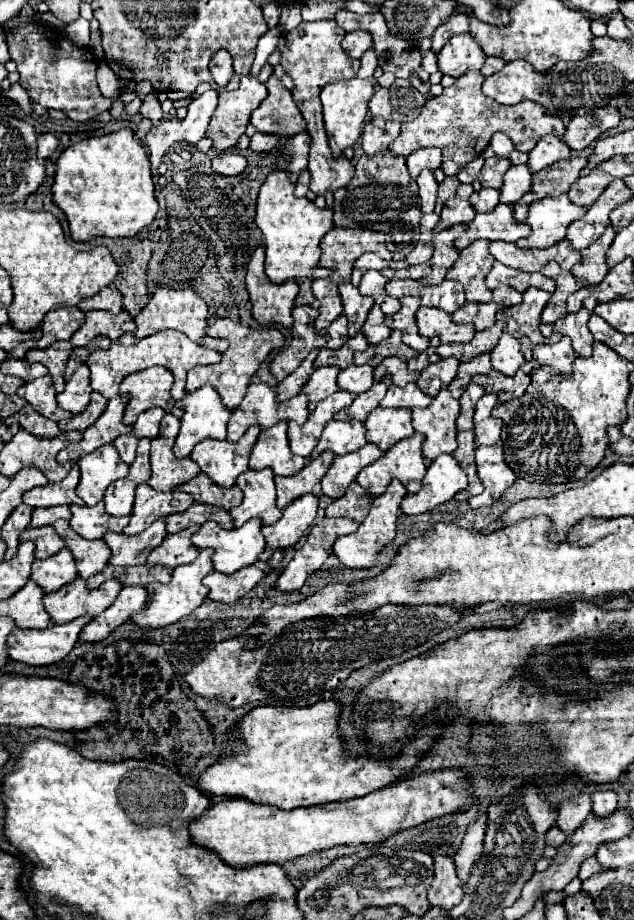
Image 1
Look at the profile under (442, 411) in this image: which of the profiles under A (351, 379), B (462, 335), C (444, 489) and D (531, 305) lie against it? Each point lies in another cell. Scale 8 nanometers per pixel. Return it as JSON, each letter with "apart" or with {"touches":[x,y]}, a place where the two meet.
{"A":"apart","B":"apart","C":{"touches":[439,455]},"D":"apart"}

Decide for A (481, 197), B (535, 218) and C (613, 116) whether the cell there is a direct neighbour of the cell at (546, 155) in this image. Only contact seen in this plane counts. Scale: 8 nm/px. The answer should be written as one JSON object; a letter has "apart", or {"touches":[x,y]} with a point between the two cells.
{"A":"apart","B":"apart","C":{"touches":[566,144]}}

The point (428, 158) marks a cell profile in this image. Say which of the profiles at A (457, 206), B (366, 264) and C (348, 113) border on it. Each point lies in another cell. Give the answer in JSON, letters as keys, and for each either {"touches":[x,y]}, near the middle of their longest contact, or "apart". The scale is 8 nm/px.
{"A":"apart","B":"apart","C":"apart"}

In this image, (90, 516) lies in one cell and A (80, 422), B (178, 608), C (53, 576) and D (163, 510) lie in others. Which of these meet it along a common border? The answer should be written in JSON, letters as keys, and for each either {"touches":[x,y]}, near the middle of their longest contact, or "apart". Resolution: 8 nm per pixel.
{"A":"apart","B":"apart","C":"apart","D":{"touches":[127,525]}}

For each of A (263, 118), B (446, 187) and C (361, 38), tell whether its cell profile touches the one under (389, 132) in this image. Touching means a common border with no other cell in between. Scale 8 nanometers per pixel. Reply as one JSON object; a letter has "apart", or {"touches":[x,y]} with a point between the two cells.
{"A":"apart","B":"apart","C":"apart"}

